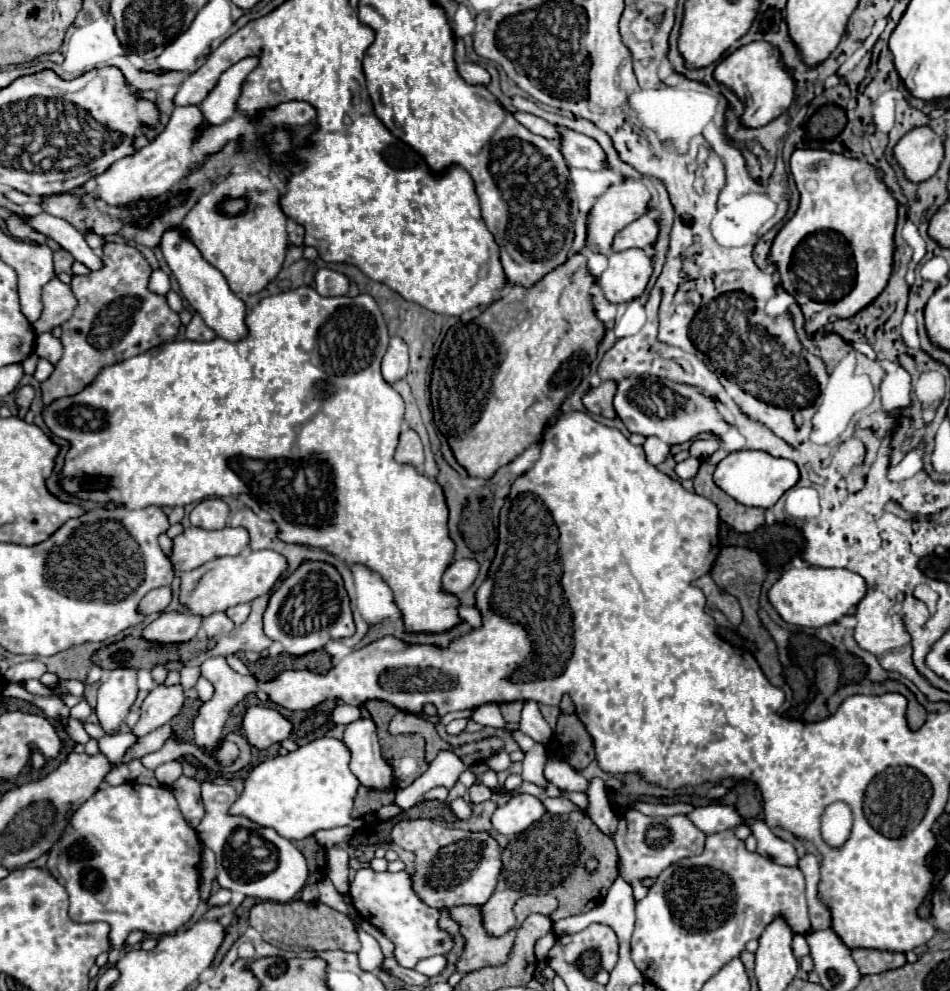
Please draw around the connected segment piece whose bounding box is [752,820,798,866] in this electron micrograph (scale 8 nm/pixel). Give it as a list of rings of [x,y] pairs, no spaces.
[[[762,820],[752,822],[752,834],[758,840],[758,854],[760,856],[766,856],[774,864],[780,864],[780,866],[796,866],[798,864],[798,856],[796,856],[794,846],[790,842],[776,838],[772,834],[772,830]]]

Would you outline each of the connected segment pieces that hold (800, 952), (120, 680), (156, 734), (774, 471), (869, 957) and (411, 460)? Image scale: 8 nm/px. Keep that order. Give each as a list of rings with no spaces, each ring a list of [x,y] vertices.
[[[796,934],[792,938],[792,950],[794,950],[796,958],[802,958],[802,956],[808,954],[808,944],[806,944],[806,938],[802,934]]]
[[[116,668],[110,672],[108,680],[100,684],[94,712],[106,734],[120,732],[120,726],[138,694],[136,674],[138,672],[132,672],[132,668]]]
[[[164,724],[164,726],[156,728],[154,732],[138,738],[138,740],[128,748],[128,752],[122,756],[120,762],[122,762],[122,764],[128,764],[130,760],[140,760],[142,756],[146,756],[146,754],[150,754],[150,752],[156,752],[156,750],[160,750],[160,748],[164,746],[164,742],[166,742],[168,738],[172,738],[172,736],[174,736],[174,734],[172,734],[172,726],[170,726],[170,724]]]
[[[750,450],[730,452],[714,468],[714,482],[718,488],[722,488],[736,502],[744,506],[758,506],[758,508],[774,506],[778,498],[798,482],[798,478],[800,478],[798,466],[792,460],[774,458],[766,452],[750,452]]]
[[[856,950],[856,964],[860,974],[882,974],[886,970],[896,970],[906,964],[904,954],[880,952],[880,950]]]
[[[404,430],[400,434],[400,444],[396,448],[394,458],[396,458],[396,462],[410,464],[414,468],[420,468],[424,464],[424,450],[422,450],[422,442],[416,436],[416,432]]]

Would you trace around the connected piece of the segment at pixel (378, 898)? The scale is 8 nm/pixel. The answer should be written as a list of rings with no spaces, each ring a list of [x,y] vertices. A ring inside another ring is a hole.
[[[358,868],[354,880],[350,882],[350,898],[354,908],[360,912],[360,918],[368,920],[396,944],[396,960],[402,966],[414,968],[414,964],[420,958],[450,952],[452,940],[446,932],[438,928],[440,912],[420,902],[420,898],[412,892],[410,876],[406,872],[392,874],[392,872],[374,872],[370,868]]]

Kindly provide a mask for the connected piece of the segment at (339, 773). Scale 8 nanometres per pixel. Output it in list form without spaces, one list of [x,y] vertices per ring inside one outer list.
[[[320,738],[286,756],[270,758],[248,774],[244,790],[228,814],[244,816],[262,828],[272,828],[286,840],[304,840],[320,828],[346,826],[352,820],[352,802],[360,786],[348,762],[348,748],[336,738]]]

